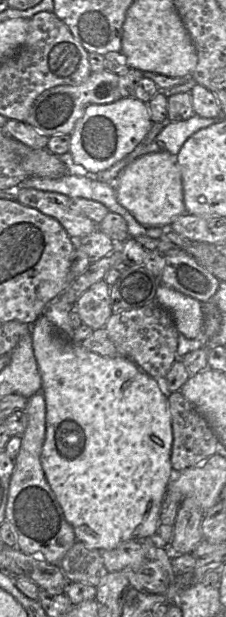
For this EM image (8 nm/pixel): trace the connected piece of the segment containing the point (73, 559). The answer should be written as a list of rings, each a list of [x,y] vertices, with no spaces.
[[[79,541],[69,549],[59,567],[69,582],[80,582],[94,587],[108,573],[100,551],[88,548]]]

